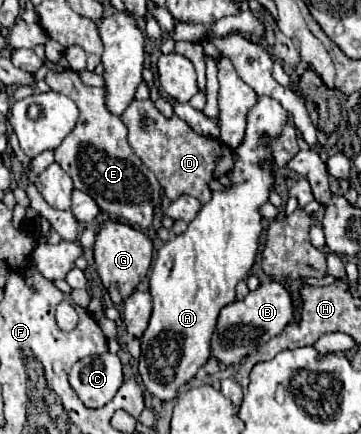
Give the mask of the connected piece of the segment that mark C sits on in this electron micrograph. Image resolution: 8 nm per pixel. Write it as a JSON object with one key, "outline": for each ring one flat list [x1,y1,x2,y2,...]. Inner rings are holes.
{"outline":[[108,351,92,355,74,363,68,379,86,407,104,407,122,385,122,363]]}

